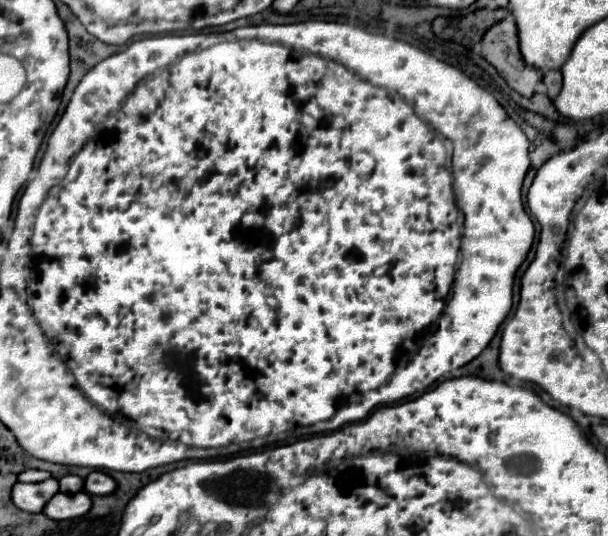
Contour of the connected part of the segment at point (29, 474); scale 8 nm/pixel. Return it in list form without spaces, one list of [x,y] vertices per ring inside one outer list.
[[[26,469],[18,475],[18,481],[26,481],[26,483],[36,483],[36,481],[44,481],[52,477],[48,471],[40,471],[40,469]]]

